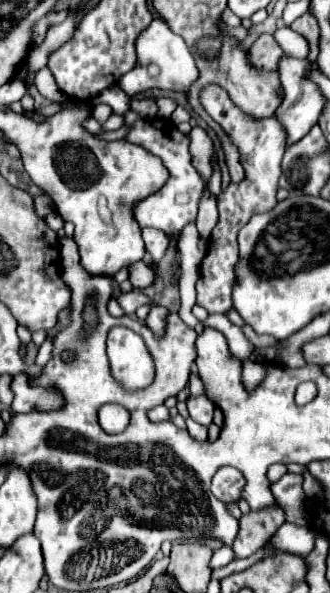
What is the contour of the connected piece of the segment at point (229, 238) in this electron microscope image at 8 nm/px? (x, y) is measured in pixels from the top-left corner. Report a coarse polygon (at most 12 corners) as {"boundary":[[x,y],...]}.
{"boundary":[[223,87],[203,109],[235,141],[245,179],[217,195],[197,305],[233,307],[237,233],[277,205],[285,131],[251,121]]}

